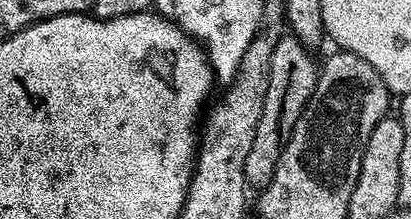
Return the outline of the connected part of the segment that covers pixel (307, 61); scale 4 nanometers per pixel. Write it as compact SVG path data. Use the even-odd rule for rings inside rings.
M292 33L282 35L279 45L275 45L275 53L271 53L267 97L263 101L263 117L259 117L259 129L255 129L255 141L251 144L251 153L247 153L245 181L250 188L263 189L271 181L275 165L279 165L279 157L299 117L305 112L309 98L313 96L319 70L318 60L313 60L313 55L314 52Z

